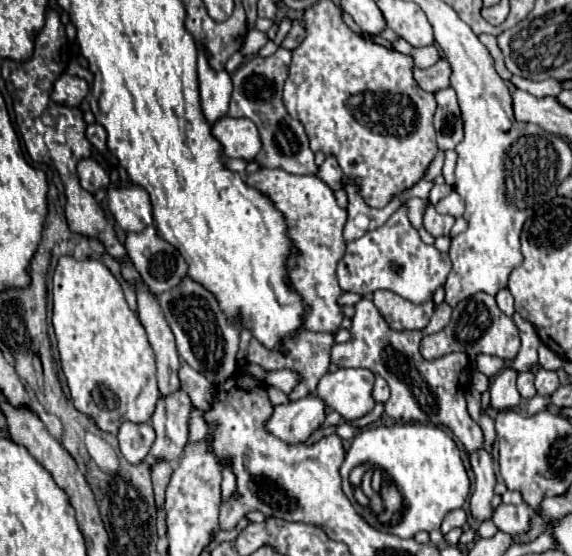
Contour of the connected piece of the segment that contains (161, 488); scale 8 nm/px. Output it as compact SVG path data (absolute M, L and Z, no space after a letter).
M154 461L154 463L152 463L152 483L154 483L154 493L156 493L156 507L158 507L158 537L160 537L160 539L164 539L164 533L166 533L164 503L166 488L173 472L173 465L170 462Z

